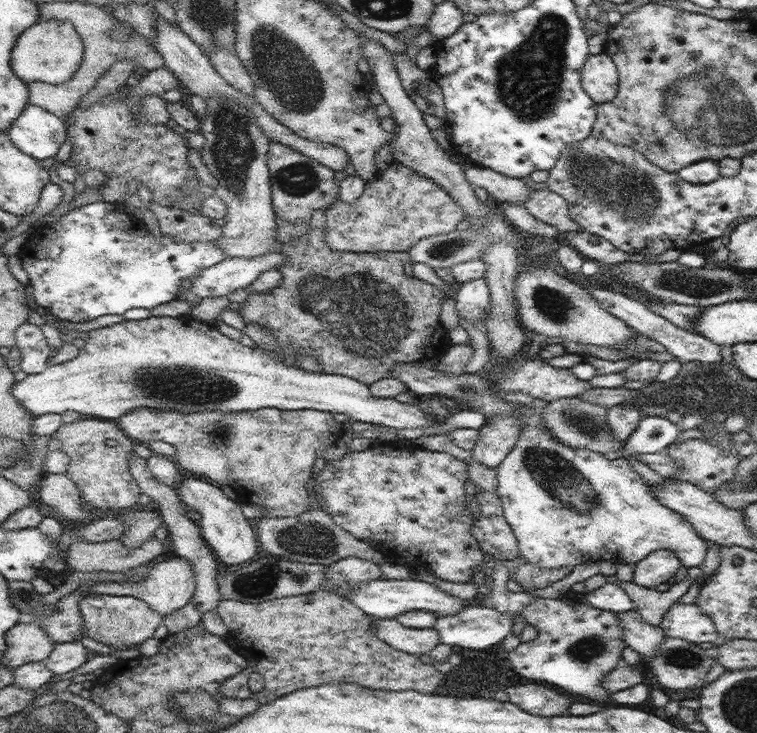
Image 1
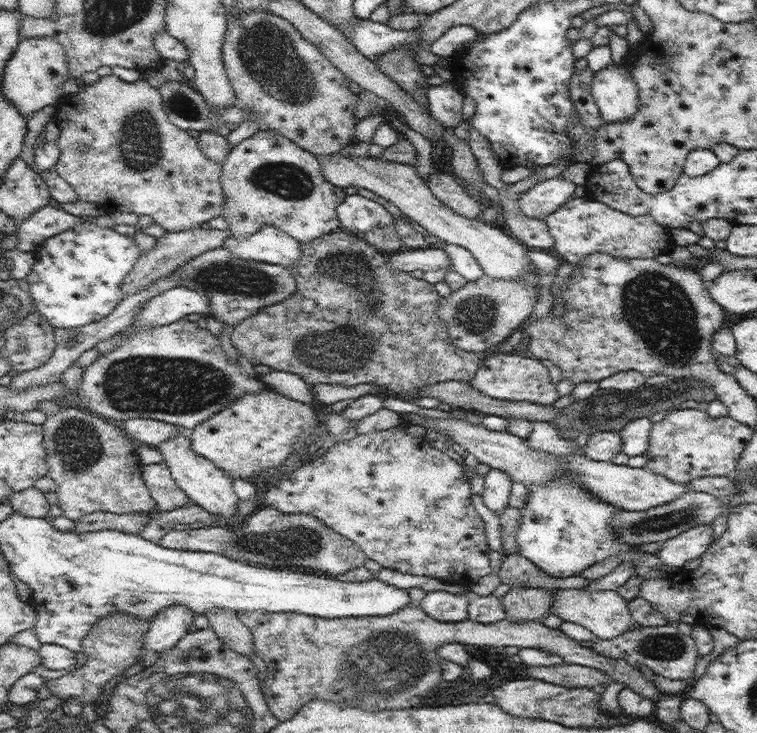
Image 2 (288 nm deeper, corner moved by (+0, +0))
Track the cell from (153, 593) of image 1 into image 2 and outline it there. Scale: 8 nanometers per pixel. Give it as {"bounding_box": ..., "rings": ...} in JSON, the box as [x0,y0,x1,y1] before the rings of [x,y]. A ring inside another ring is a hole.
{"bounding_box":[147,606,193,654],"rings":[[[167,606],[165,610],[161,610],[153,622],[151,622],[151,630],[147,634],[147,650],[151,652],[159,652],[163,654],[165,650],[173,648],[181,636],[187,634],[187,628],[193,624],[193,612],[187,606]]]}

